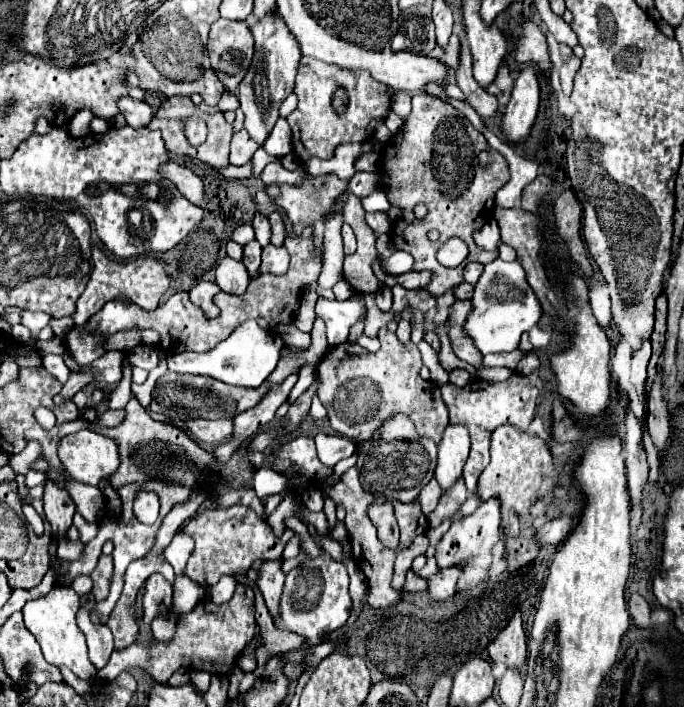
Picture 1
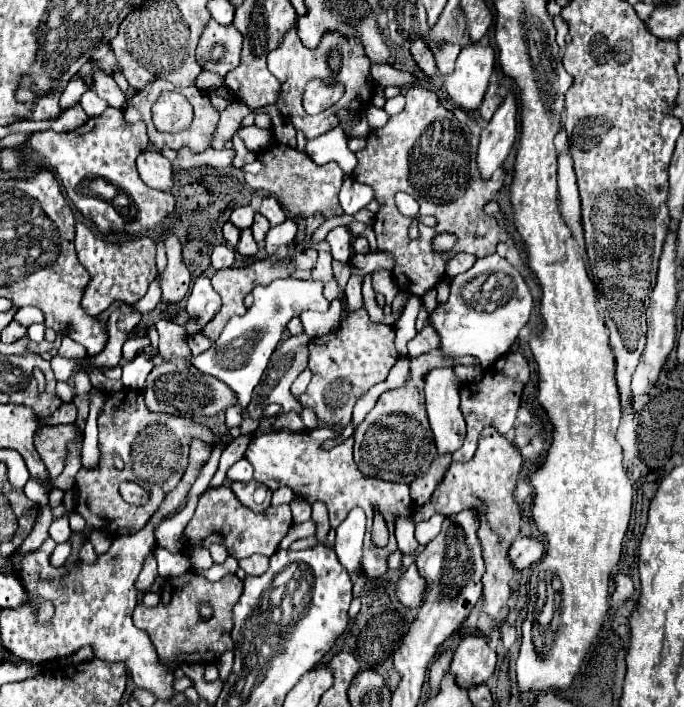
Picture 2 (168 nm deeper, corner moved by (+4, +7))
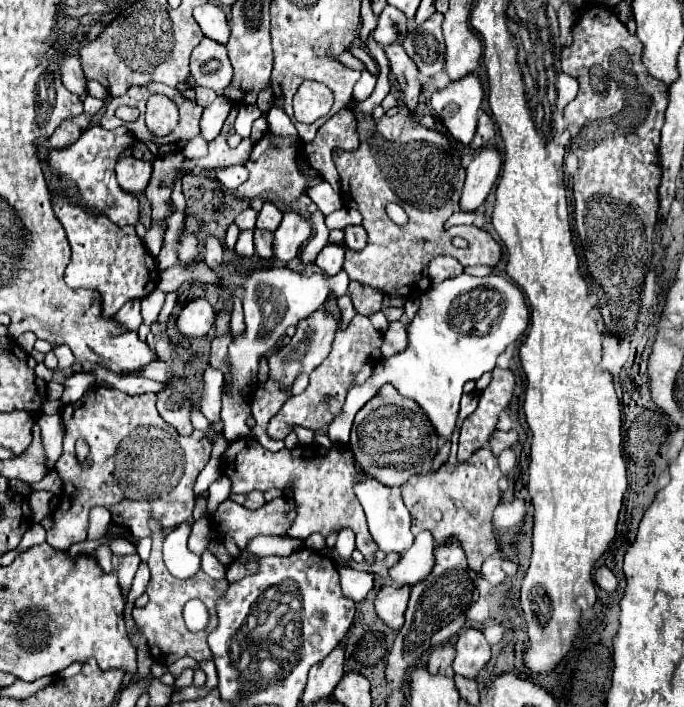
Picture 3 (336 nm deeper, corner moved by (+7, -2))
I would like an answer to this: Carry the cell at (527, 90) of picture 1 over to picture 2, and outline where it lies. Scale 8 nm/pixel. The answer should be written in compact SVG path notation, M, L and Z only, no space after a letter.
M509 94L505 102L497 108L491 122L481 132L477 168L483 180L489 180L491 174L505 162L513 144L517 140L517 102Z

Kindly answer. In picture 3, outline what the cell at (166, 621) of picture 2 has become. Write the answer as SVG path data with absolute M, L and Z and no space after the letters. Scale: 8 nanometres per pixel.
M150 521L150 529L152 529L152 553L150 553L150 559L148 559L148 567L150 567L150 573L152 573L152 579L148 583L148 605L142 607L142 609L134 609L132 611L132 617L134 621L138 623L142 635L146 637L148 641L148 649L150 649L150 655L154 661L158 663L164 663L164 665L172 665L174 661L178 661L180 657L194 657L196 661L206 661L206 659L212 659L212 651L208 649L208 643L206 643L206 637L212 629L216 629L214 625L208 625L204 631L200 633L190 633L184 625L184 619L182 619L182 607L186 601L190 599L202 599L204 605L208 607L212 619L216 615L216 601L226 593L228 589L228 581L216 581L216 579L208 579L204 573L196 573L194 577L190 579L176 579L174 575L170 575L170 571L166 569L164 561L162 561L162 541L164 541L164 533L162 533L162 527L158 521Z

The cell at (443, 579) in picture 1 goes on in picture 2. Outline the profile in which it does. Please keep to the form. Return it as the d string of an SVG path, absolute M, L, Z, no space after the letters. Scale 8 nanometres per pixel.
M409 566L403 576L395 582L395 594L397 600L407 608L419 608L419 600L423 594L423 580L419 580L419 574L415 572L415 566Z

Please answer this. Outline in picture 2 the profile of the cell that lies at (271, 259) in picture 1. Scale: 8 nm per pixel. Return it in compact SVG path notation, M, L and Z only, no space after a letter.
M287 218L283 224L279 226L273 226L267 234L267 240L265 240L265 250L269 256L273 256L277 252L279 246L289 246L293 244L297 236L297 222L293 218Z

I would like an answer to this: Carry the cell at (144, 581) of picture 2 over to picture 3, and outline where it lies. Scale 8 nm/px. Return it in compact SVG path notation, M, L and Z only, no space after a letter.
M138 553L122 555L122 557L114 555L112 565L118 569L118 579L120 579L122 593L128 595L128 593L130 593L130 587L132 587L132 579L134 579L134 575L136 575L136 569L138 569L138 565L140 565Z

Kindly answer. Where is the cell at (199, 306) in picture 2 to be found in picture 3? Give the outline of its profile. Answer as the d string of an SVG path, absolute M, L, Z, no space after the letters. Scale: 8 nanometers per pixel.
M194 299L184 305L176 327L186 337L204 337L214 325L214 309L206 299Z

